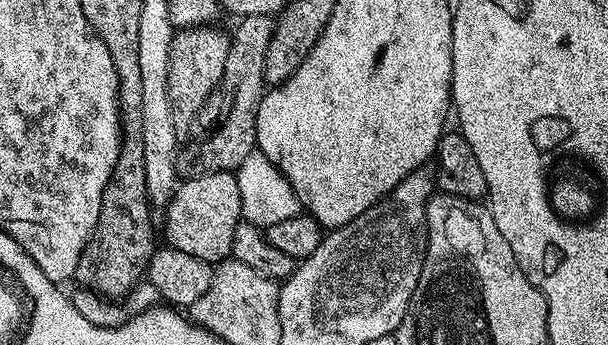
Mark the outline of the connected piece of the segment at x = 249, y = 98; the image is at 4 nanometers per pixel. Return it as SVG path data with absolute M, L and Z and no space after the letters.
M243 16L237 21L230 36L230 49L226 63L226 76L230 80L230 109L218 124L218 129L207 138L194 160L195 173L234 172L248 154L255 151L256 110L264 95L264 54L274 36L275 21L268 16Z

